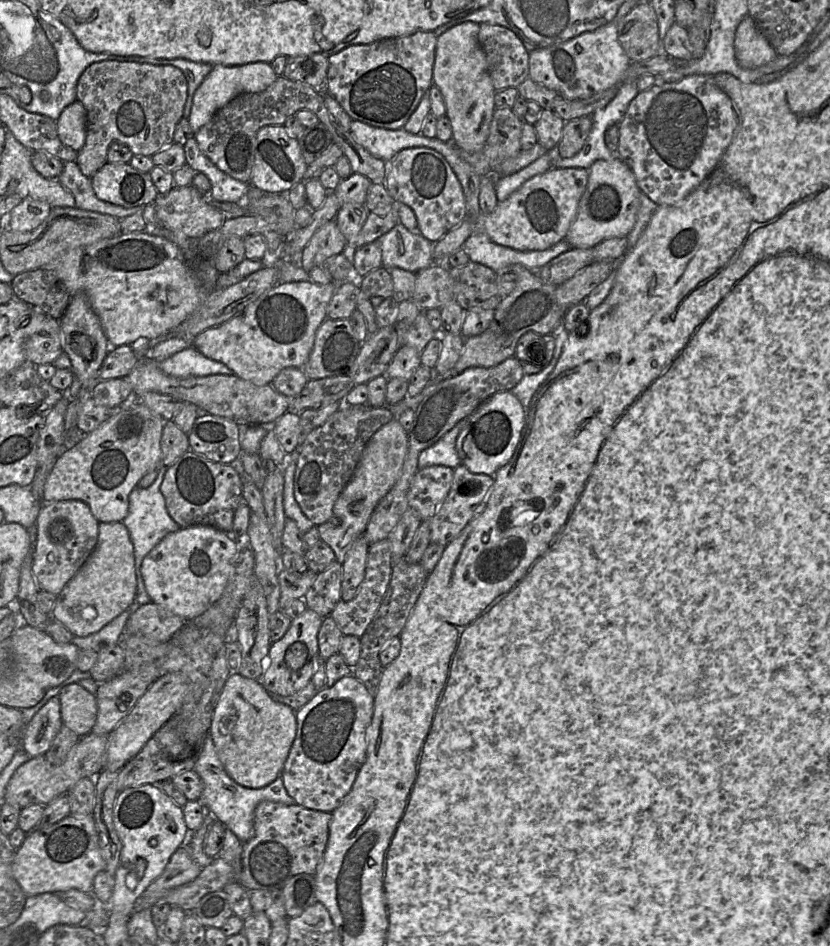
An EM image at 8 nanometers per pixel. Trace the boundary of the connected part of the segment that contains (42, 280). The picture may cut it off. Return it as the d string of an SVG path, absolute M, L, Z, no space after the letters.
M33 269L16 275L11 283L14 296L55 319L66 311L72 295L49 269Z

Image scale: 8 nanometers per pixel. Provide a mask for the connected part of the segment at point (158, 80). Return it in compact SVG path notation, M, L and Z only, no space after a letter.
M104 60L92 63L78 79L76 97L86 109L86 141L78 151L81 172L92 177L107 161L113 141L126 144L134 155L153 156L174 143L174 132L183 117L188 95L184 73L173 65L153 65Z

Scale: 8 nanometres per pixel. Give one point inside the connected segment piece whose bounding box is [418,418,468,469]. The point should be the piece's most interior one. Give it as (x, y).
(443, 452)

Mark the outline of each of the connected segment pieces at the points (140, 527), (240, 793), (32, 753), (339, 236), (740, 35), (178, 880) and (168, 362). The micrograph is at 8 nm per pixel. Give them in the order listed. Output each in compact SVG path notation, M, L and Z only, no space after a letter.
M166 466L160 467L154 482L147 488L135 487L129 495L128 514L122 523L126 526L134 548L134 566L136 574L136 596L139 605L150 603L141 574L141 563L144 557L169 533L178 531L181 527L171 518L167 509L161 484L166 472Z
M208 734L193 770L199 775L203 784L199 801L207 812L220 821L226 829L231 830L242 843L254 836L254 812L260 802L272 801L284 805L296 804L295 800L287 793L281 775L263 788L248 788L236 783L226 773L217 755L213 740Z
M53 697L25 726L22 749L31 758L45 755L62 726L60 701Z
M335 220L322 225L311 237L300 254L300 266L309 272L331 256L340 254L347 246L347 240Z
M749 14L742 19L736 29L734 49L736 60L744 69L758 68L777 57L774 48Z
M190 842L181 845L170 857L162 874L146 888L142 896L165 895L168 890L194 880L201 870L201 866L192 857Z
M189 346L157 362L165 374L178 378L202 377L213 374L234 374L225 364L206 357L194 346Z

